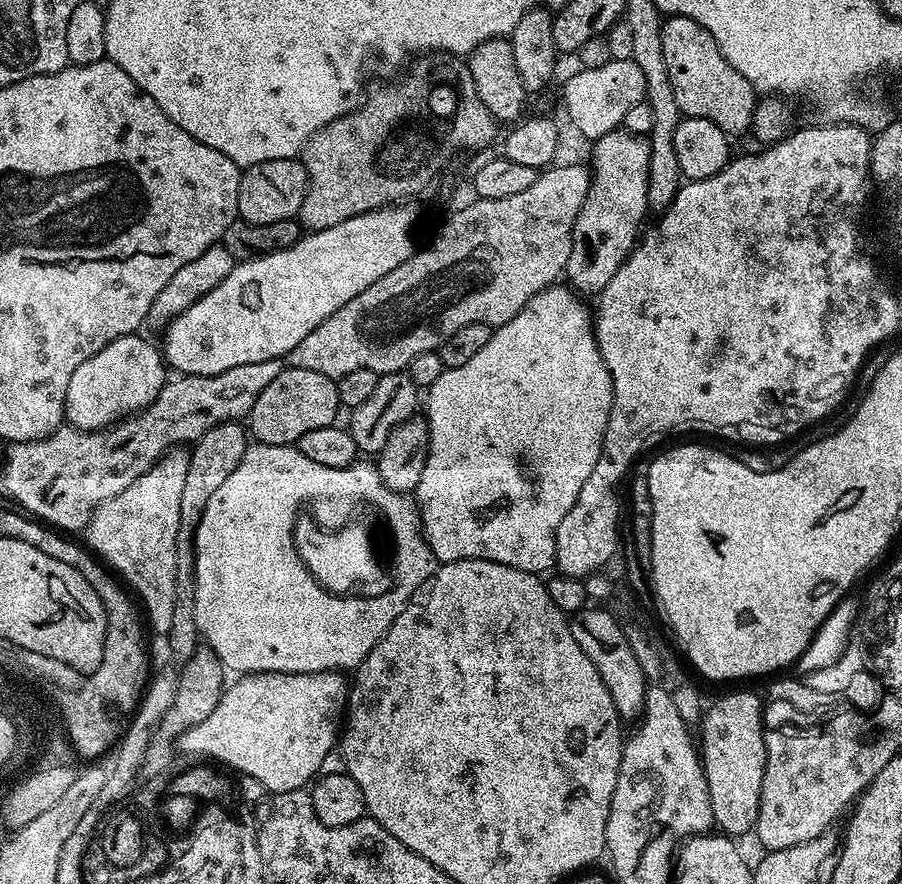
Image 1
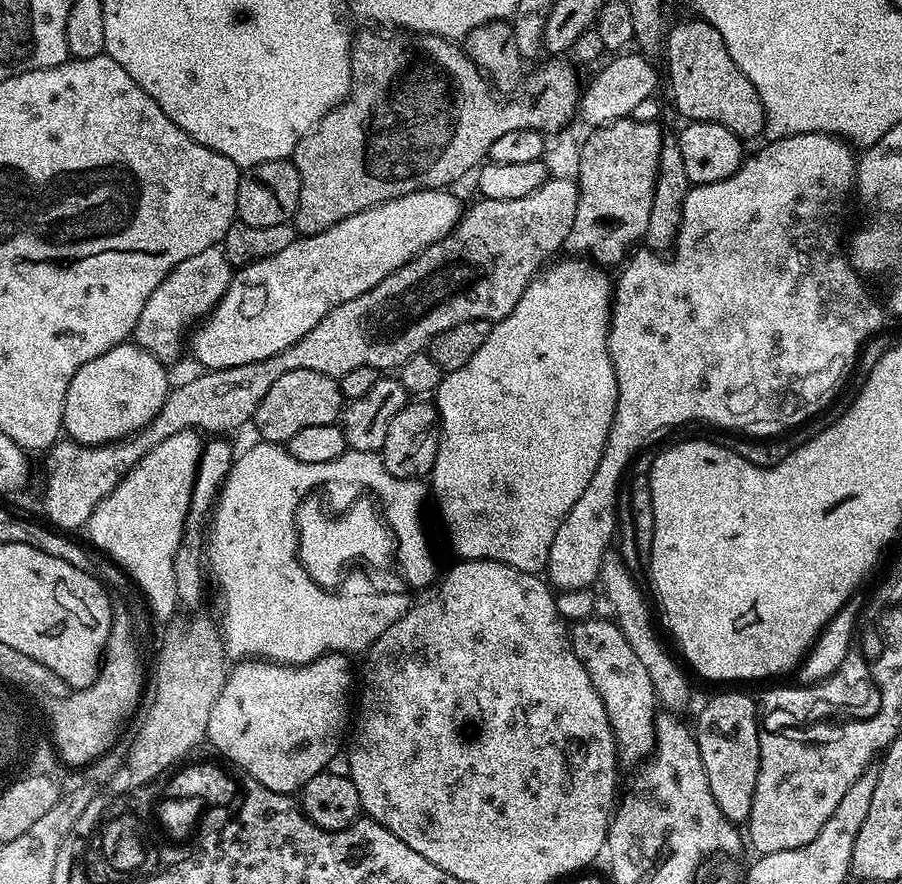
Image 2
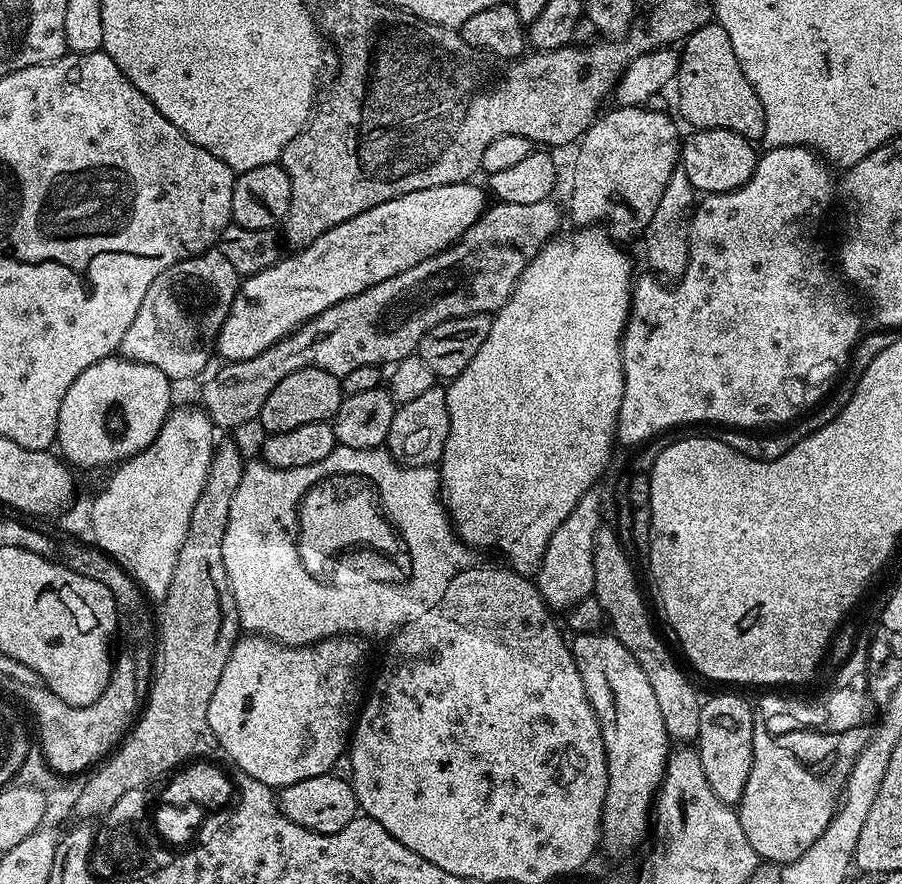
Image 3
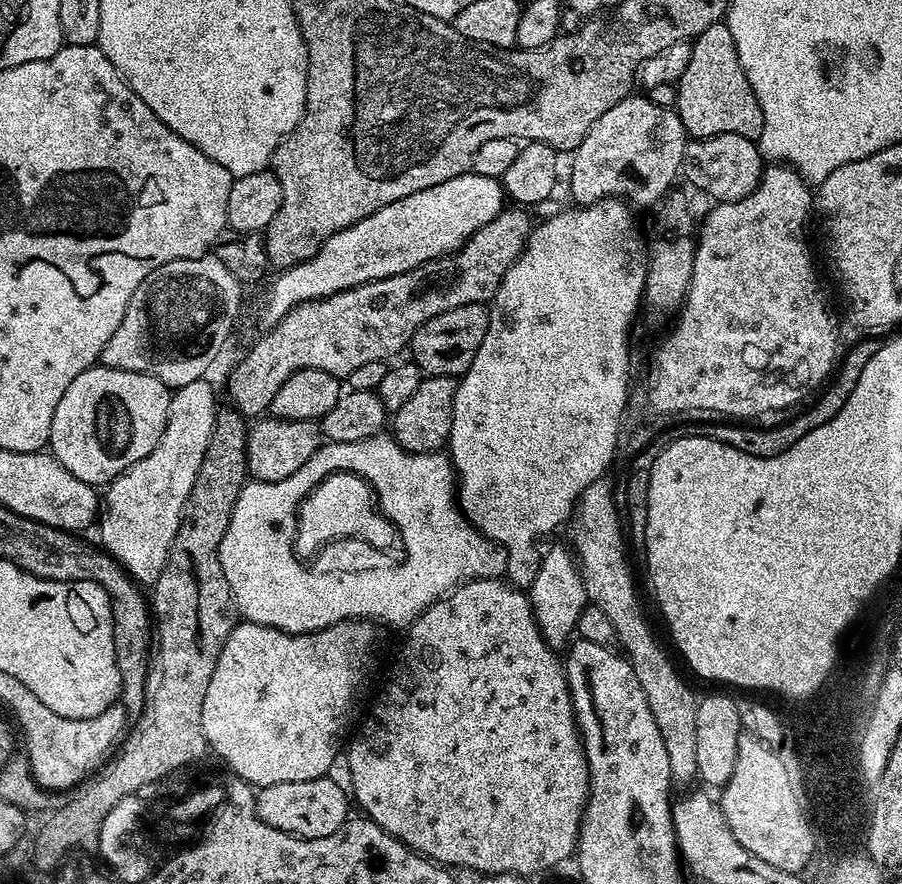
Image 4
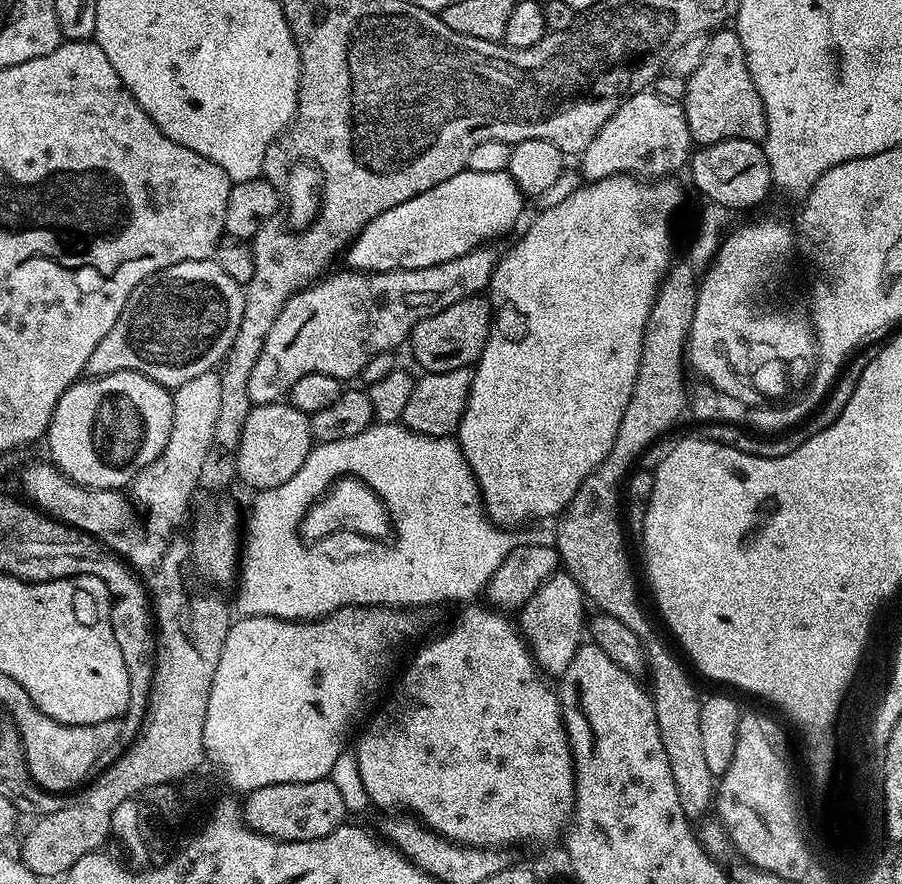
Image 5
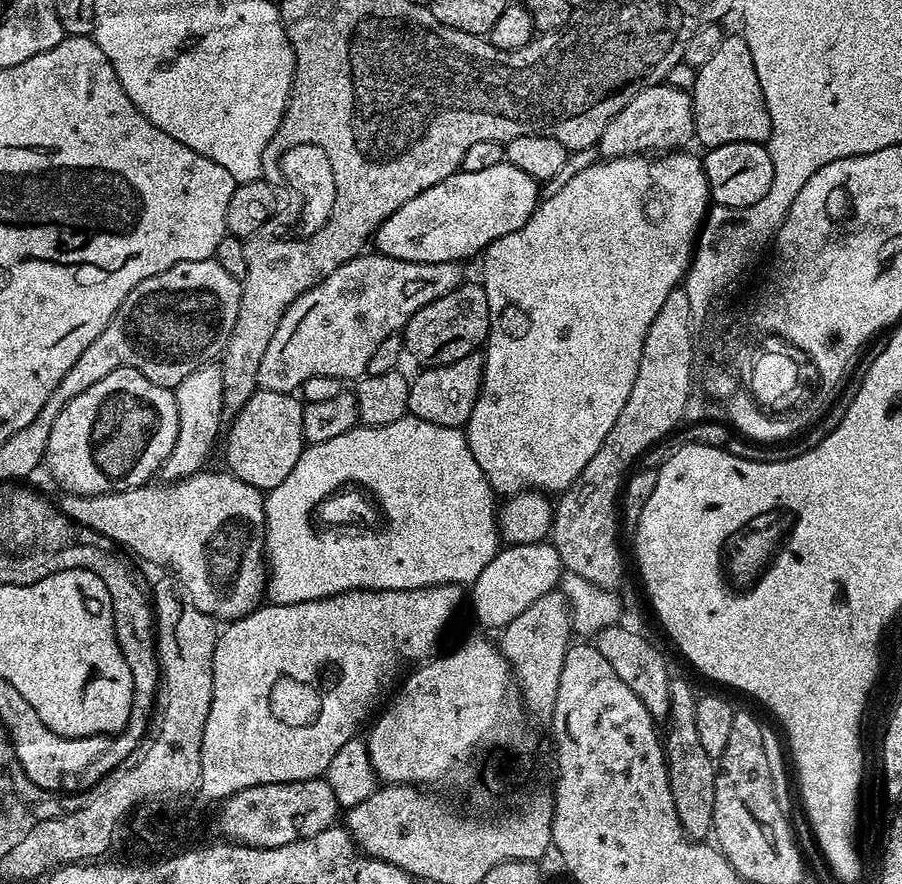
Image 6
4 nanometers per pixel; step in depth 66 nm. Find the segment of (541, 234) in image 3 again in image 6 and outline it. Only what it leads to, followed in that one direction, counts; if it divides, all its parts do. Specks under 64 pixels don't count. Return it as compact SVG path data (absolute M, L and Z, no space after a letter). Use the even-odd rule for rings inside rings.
M361 254L350 262L338 266L334 274L330 274L321 284L315 284L306 294L302 294L282 314L282 322L278 322L278 330L274 330L274 338L270 338L270 346L266 346L266 354L262 357L262 366L258 366L258 385L275 392L295 393L306 382L306 378L333 376L342 382L356 382L368 371L370 357L378 345L386 342L386 338L397 335L408 325L410 317L422 306L442 298L454 291L459 284L465 283L466 276L459 263L456 262L406 262L398 258L379 254Z

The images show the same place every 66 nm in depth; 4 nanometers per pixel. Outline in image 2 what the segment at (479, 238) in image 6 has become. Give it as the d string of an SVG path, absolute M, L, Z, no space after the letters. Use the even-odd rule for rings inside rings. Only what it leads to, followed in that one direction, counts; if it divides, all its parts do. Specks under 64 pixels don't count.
M427 188L387 200L384 204L375 204L358 214L350 214L350 218L342 218L342 222L330 226L330 230L322 230L313 236L300 236L296 243L286 246L286 250L274 254L274 258L243 265L233 275L226 294L191 333L190 348L192 344L192 352L201 364L199 367L204 370L233 368L277 356L310 334L310 330L314 330L330 310L342 306L342 302L350 302L350 298L358 298L358 294L366 294L366 290L374 290L382 278L394 274L415 256L434 246L434 242L449 236L459 224L461 215L460 200L452 190Z

